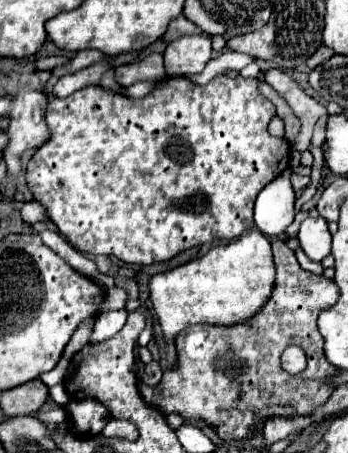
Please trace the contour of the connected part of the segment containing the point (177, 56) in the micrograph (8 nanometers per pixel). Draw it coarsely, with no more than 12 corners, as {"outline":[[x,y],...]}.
{"outline":[[186,35],[164,51],[172,77],[202,73],[212,59],[210,37]]}

